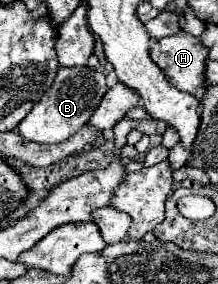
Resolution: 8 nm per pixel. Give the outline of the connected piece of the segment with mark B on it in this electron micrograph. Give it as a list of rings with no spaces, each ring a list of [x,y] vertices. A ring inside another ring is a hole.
[[[59,68],[53,86],[45,92],[43,100],[35,104],[35,108],[25,116],[25,120],[17,126],[19,134],[31,142],[39,144],[59,144],[81,130],[89,116],[93,116],[101,98],[107,92],[105,74],[95,68]]]

